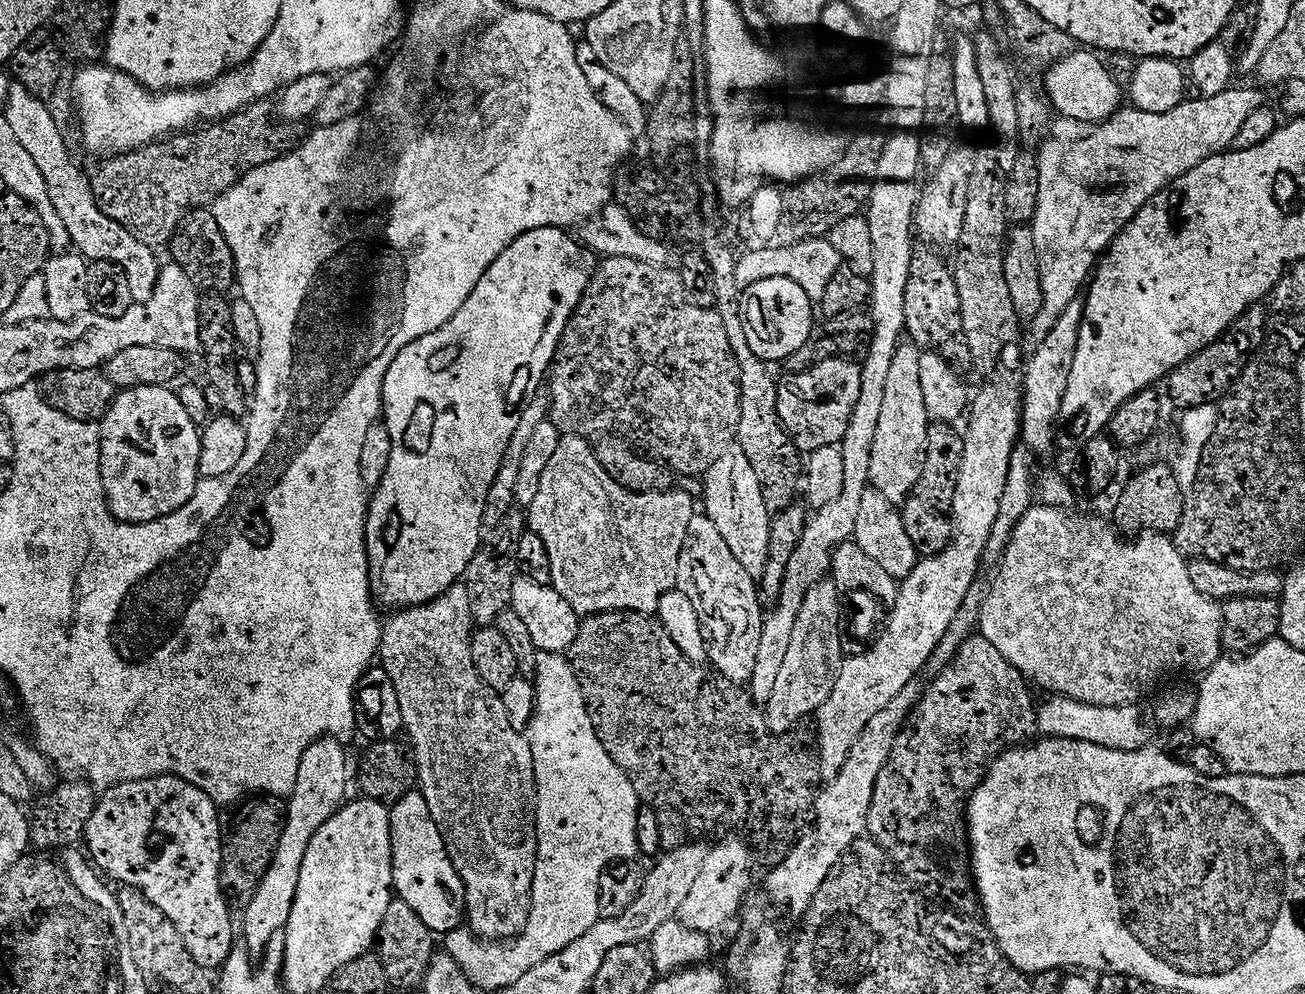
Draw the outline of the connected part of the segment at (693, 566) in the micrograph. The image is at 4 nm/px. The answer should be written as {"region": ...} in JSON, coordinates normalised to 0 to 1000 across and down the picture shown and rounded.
{"region":[[[534,516],[533,521],[529,523],[529,531],[526,533],[517,593],[522,601],[533,608],[540,621],[543,619],[552,624],[558,632],[560,639],[552,660],[547,664],[547,670],[555,682],[562,689],[570,691],[579,680],[586,649],[587,616],[585,620],[580,588],[580,582],[563,561],[558,545],[549,537],[545,521],[540,516]]]}

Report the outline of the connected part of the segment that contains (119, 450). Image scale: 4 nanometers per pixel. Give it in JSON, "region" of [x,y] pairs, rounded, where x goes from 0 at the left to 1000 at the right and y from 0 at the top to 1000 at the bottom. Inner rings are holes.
{"region":[[[104,386],[98,388],[98,391],[93,393],[89,398],[84,410],[83,415],[78,423],[80,453],[79,460],[81,462],[82,472],[86,473],[85,478],[92,487],[104,487],[104,511],[107,514],[108,520],[119,521],[120,519],[130,519],[131,515],[136,515],[136,512],[142,509],[143,505],[149,498],[153,483],[153,457],[155,454],[155,433],[150,430],[150,423],[144,415],[144,410],[137,397],[136,399],[130,391],[123,386]]]}

